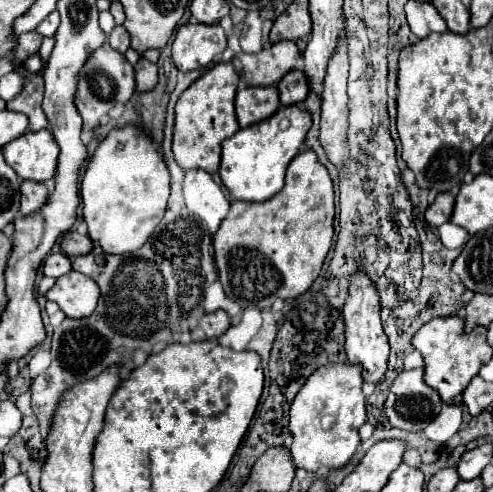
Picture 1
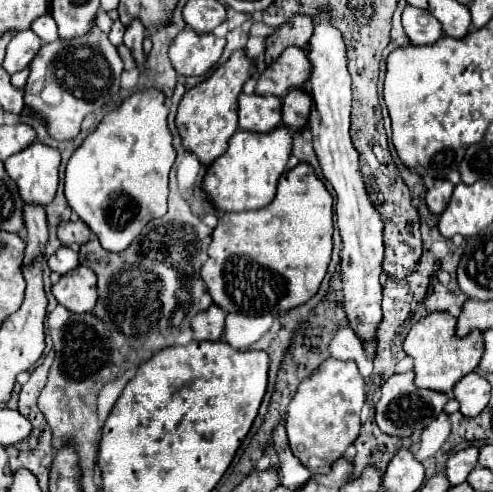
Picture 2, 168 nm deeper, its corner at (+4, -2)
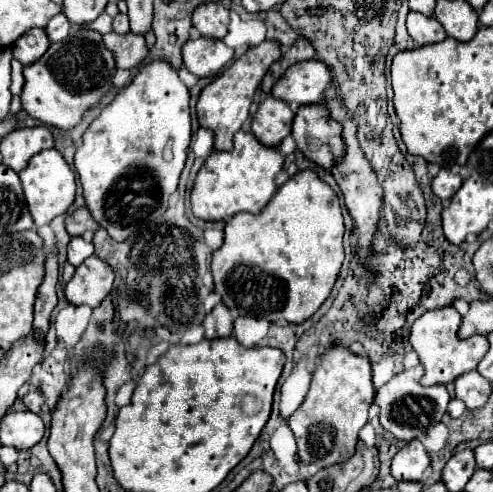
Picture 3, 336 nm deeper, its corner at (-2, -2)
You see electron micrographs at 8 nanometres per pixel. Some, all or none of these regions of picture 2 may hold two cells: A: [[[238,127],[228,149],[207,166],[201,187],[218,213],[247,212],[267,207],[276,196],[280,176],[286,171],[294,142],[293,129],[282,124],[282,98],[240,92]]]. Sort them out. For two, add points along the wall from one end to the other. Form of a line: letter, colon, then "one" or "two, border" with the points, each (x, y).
A: two, border (281, 123), (266, 132), (239, 129)

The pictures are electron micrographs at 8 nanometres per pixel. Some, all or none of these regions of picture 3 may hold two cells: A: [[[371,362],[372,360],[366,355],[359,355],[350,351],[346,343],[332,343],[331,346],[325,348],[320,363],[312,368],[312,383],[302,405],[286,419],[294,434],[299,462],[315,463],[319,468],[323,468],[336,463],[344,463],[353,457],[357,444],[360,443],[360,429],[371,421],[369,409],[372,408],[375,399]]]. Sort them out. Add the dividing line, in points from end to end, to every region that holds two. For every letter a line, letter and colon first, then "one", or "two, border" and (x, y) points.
A: one

